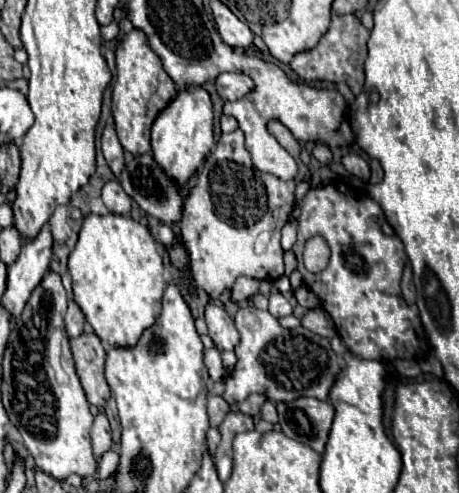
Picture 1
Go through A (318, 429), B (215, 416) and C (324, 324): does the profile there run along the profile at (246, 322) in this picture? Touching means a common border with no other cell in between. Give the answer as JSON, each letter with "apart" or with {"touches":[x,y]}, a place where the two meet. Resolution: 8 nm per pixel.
{"A":{"touches":[303,397]},"B":{"touches":[226,401]},"C":{"touches":[314,332]}}

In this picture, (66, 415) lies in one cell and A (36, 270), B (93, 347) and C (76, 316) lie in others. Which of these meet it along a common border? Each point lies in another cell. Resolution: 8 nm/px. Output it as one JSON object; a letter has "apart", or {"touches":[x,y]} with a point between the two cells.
{"A":{"touches":[29,296]},"B":{"touches":[76,373]},"C":{"touches":[63,319]}}

